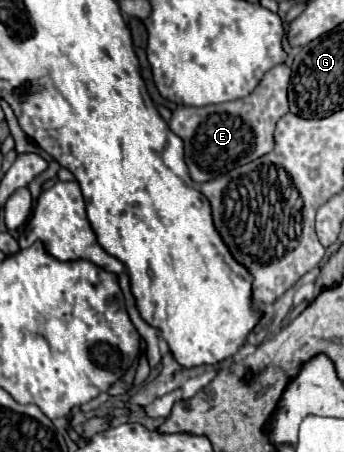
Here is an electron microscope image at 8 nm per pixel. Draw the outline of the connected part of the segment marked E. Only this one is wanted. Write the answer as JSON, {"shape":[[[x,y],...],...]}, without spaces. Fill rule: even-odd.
{"shape":[[[279,64],[263,76],[263,80],[247,98],[201,108],[177,106],[173,110],[169,128],[185,142],[185,162],[189,166],[193,182],[203,184],[229,172],[229,168],[247,164],[249,160],[257,160],[259,156],[271,152],[275,122],[289,112],[287,104],[289,78],[291,78],[289,66]]]}

